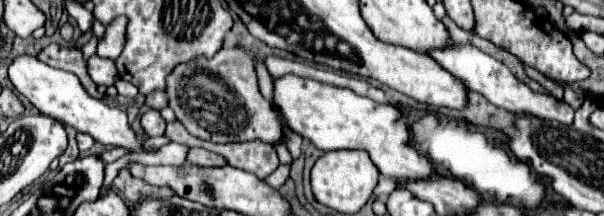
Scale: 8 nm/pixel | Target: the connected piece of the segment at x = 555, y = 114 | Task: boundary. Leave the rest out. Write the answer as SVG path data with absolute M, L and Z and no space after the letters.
M448 43L448 47L442 49L432 49L428 51L428 55L432 59L436 59L448 73L452 73L456 79L464 81L464 85L468 85L470 91L476 91L480 95L484 95L490 103L504 107L512 113L528 113L540 119L556 119L560 123L570 125L574 119L574 109L566 103L566 101L558 101L548 93L534 93L528 85L520 83L504 63L500 63L498 59L494 59L492 55L476 49L474 45L458 45L458 43Z

